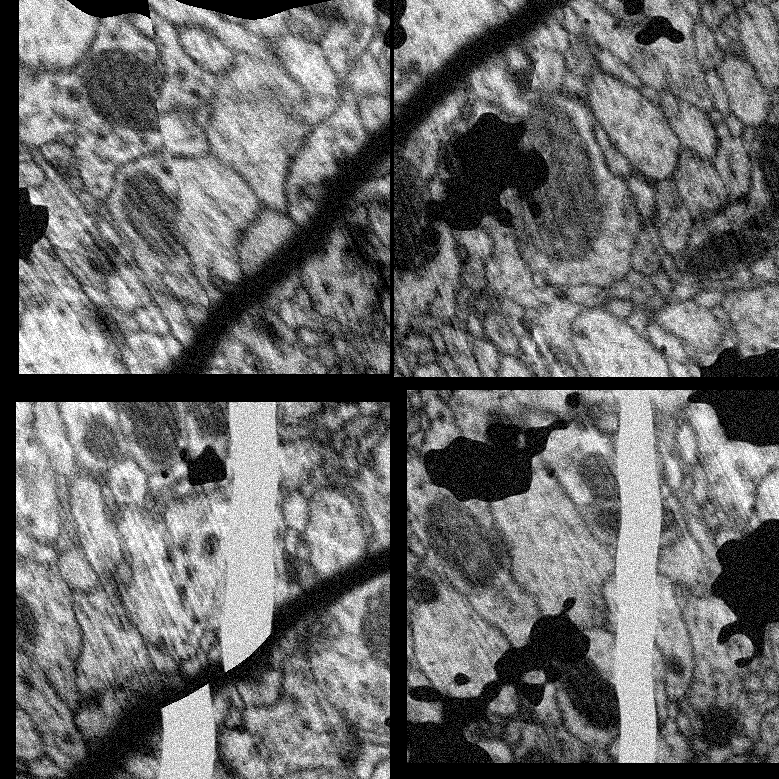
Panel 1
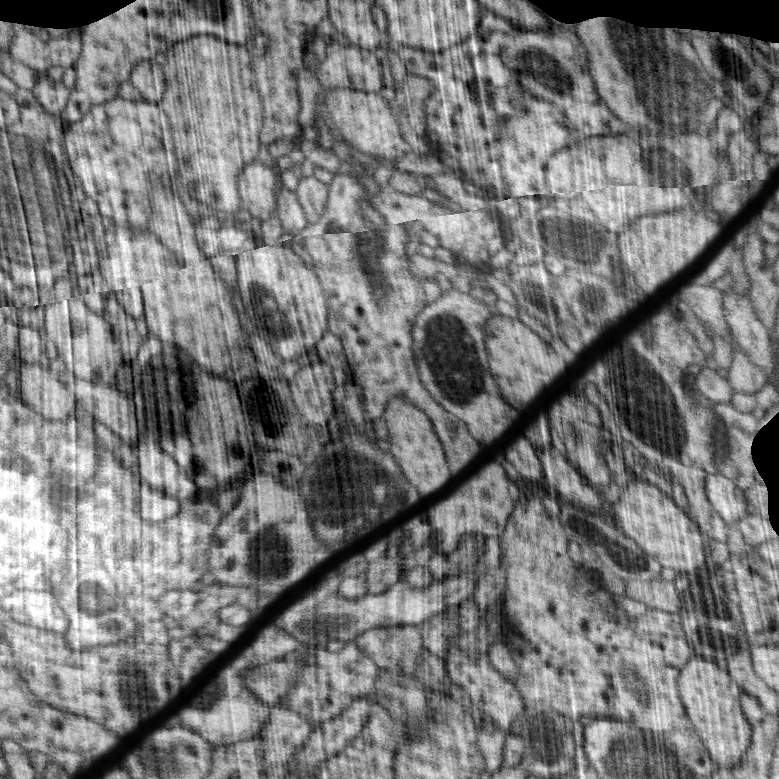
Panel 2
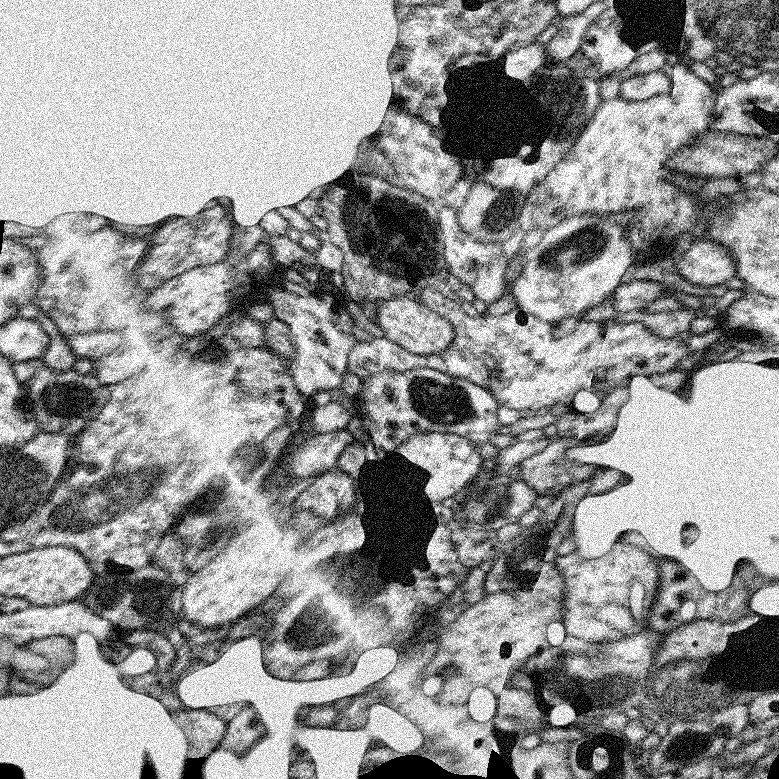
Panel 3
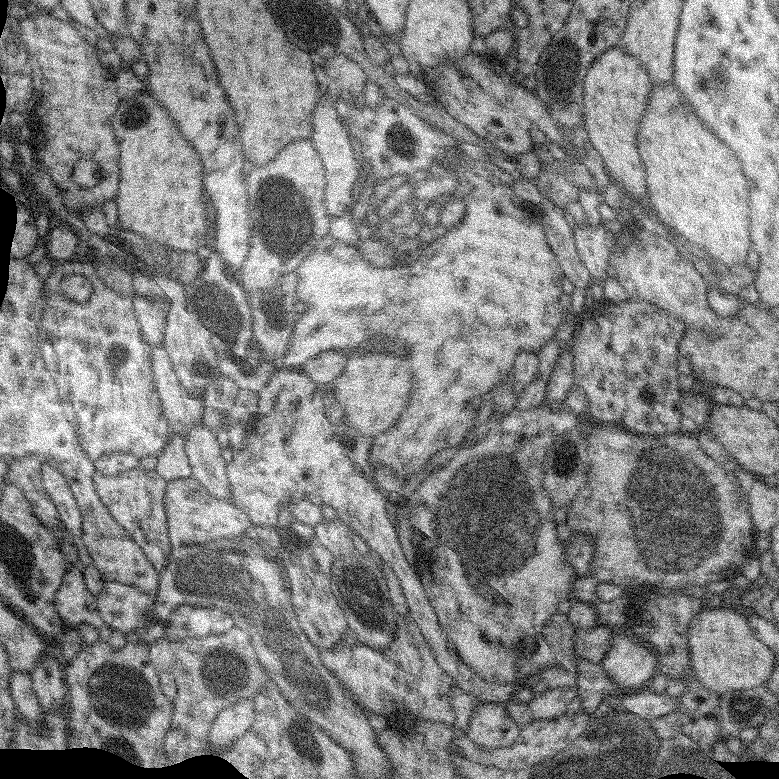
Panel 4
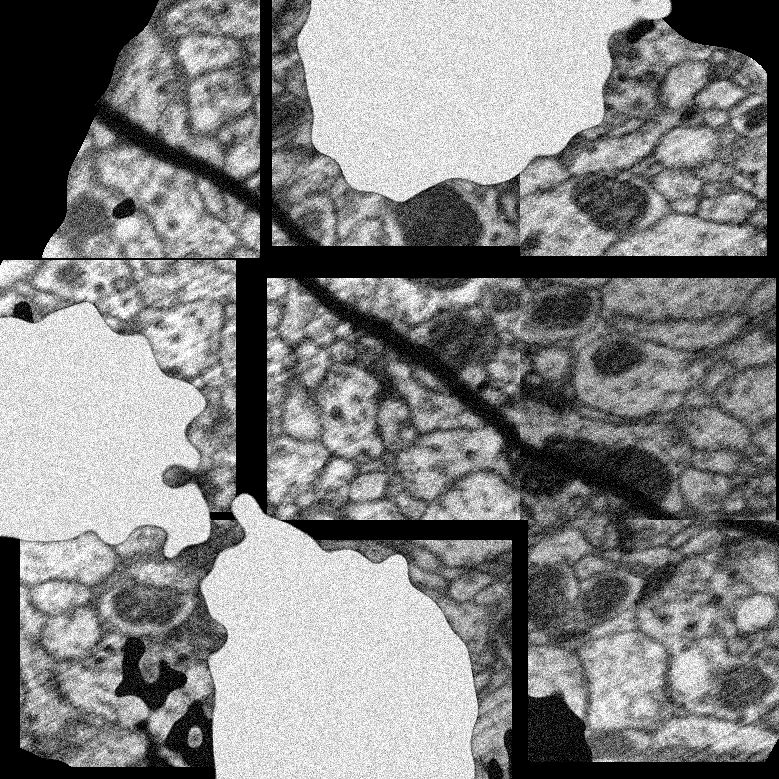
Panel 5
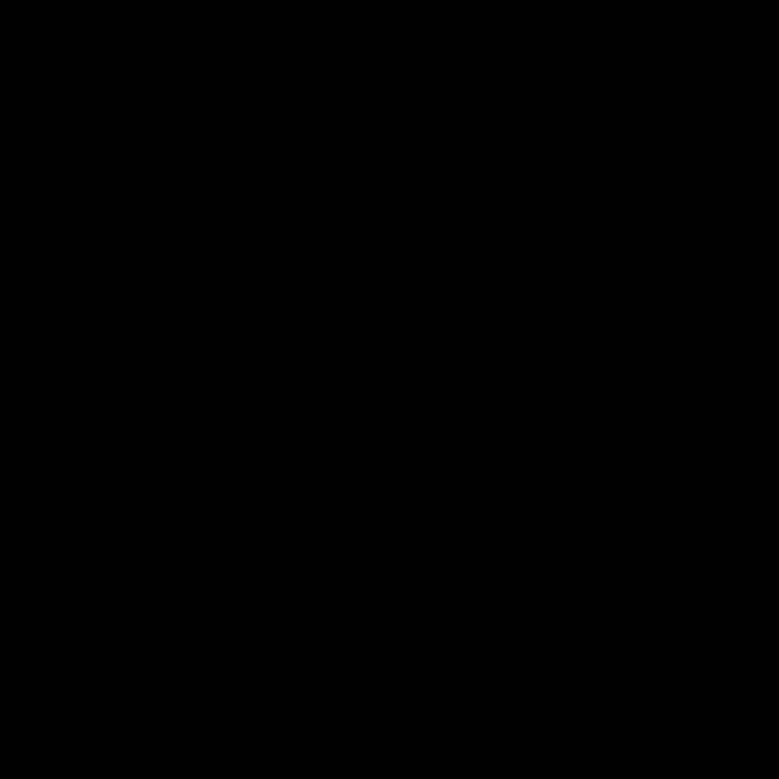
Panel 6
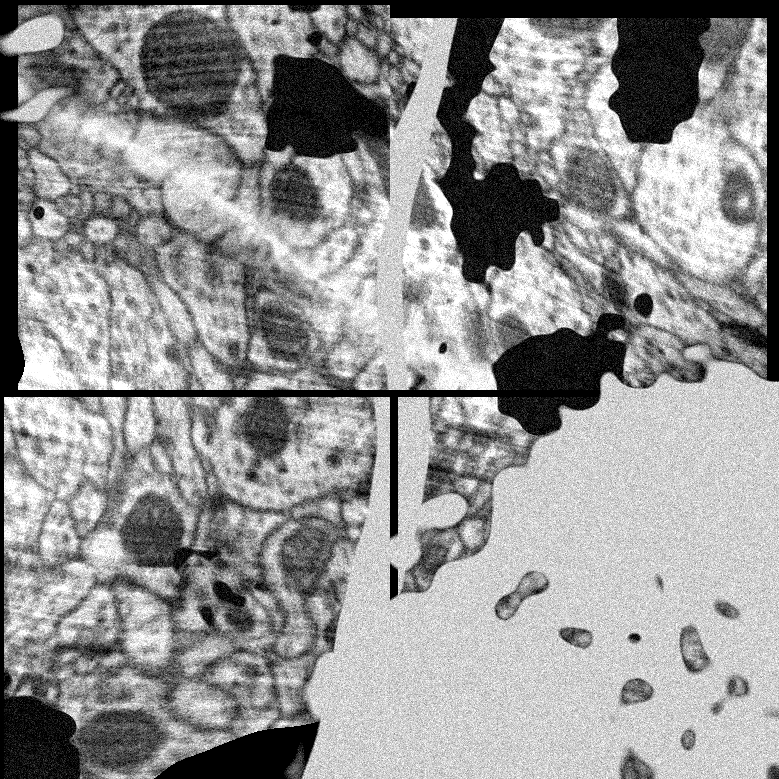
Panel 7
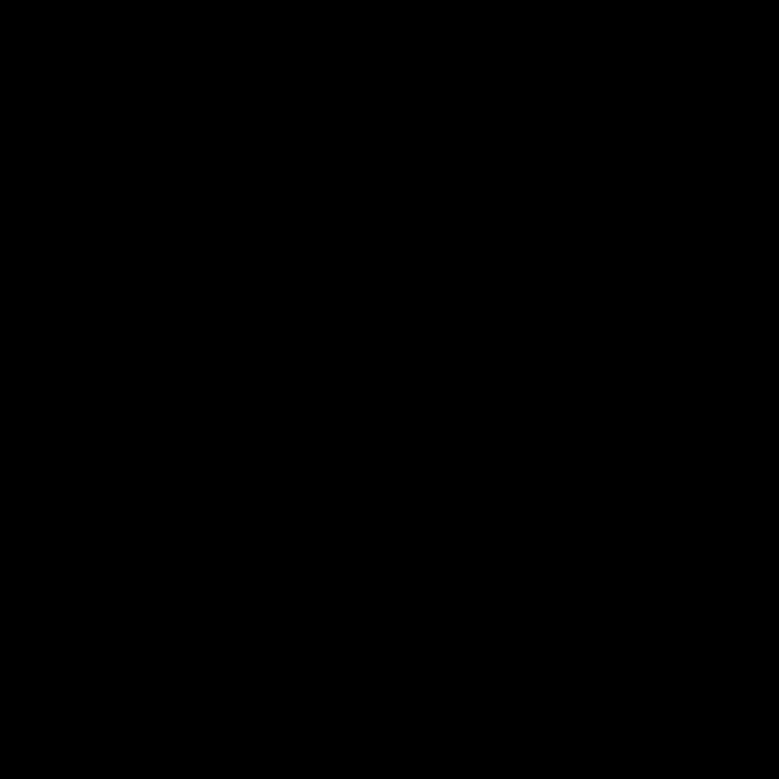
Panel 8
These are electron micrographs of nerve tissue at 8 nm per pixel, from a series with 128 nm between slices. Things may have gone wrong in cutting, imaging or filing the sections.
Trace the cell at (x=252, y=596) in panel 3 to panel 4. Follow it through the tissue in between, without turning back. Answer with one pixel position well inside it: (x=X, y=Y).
(x=755, y=440)

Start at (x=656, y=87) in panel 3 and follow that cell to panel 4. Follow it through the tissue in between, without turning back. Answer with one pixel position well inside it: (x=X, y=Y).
(x=73, y=118)

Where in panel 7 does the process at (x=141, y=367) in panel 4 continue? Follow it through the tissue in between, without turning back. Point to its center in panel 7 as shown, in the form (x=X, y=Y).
(x=145, y=346)

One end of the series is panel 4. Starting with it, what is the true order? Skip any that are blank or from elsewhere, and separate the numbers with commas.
4, 1, 7, 5, 2, 3

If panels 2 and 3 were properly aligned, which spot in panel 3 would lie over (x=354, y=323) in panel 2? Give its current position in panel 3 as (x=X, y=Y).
(x=509, y=337)

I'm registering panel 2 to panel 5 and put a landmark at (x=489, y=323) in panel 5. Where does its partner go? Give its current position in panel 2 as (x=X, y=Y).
(x=314, y=479)

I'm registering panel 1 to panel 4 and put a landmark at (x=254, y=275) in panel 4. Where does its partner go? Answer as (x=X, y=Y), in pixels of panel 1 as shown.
(x=580, y=750)

